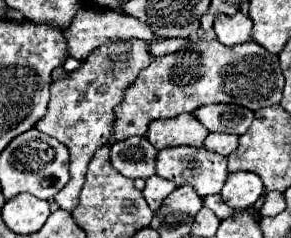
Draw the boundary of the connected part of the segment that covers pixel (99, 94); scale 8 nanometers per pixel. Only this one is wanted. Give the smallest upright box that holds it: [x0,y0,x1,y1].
[35,39,151,211]

